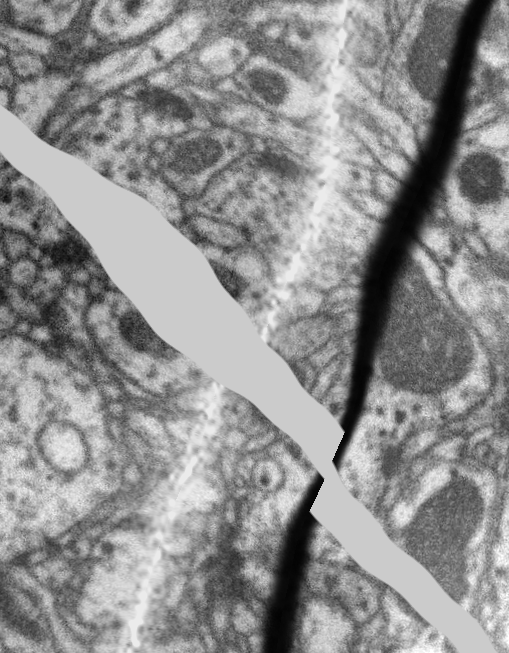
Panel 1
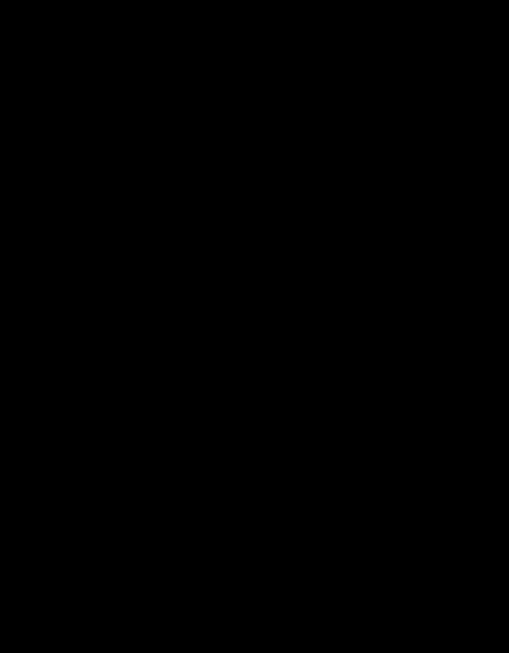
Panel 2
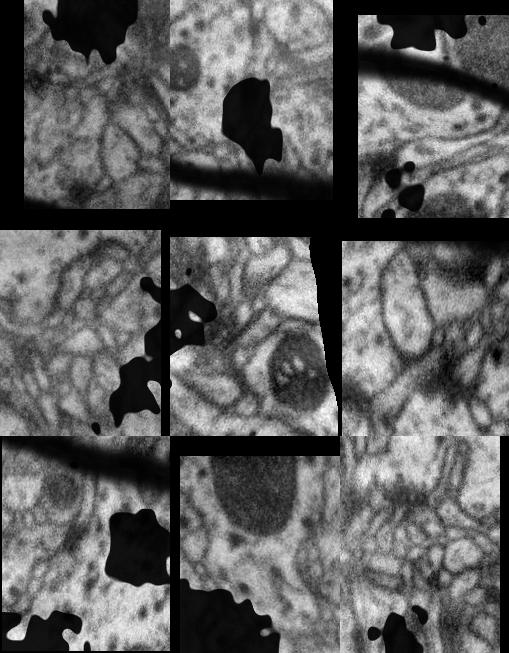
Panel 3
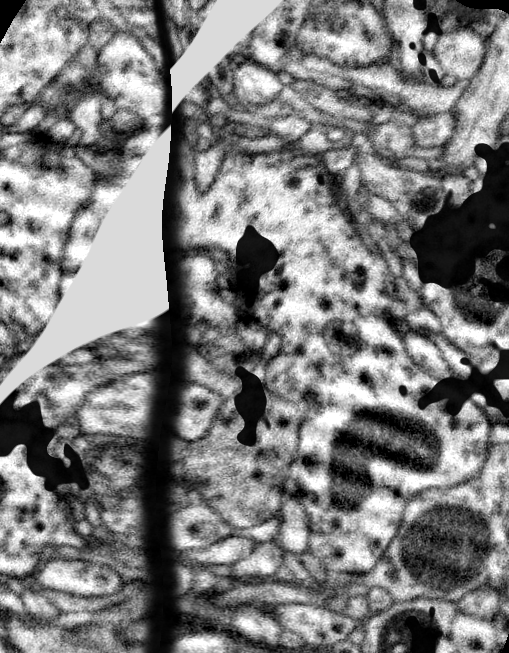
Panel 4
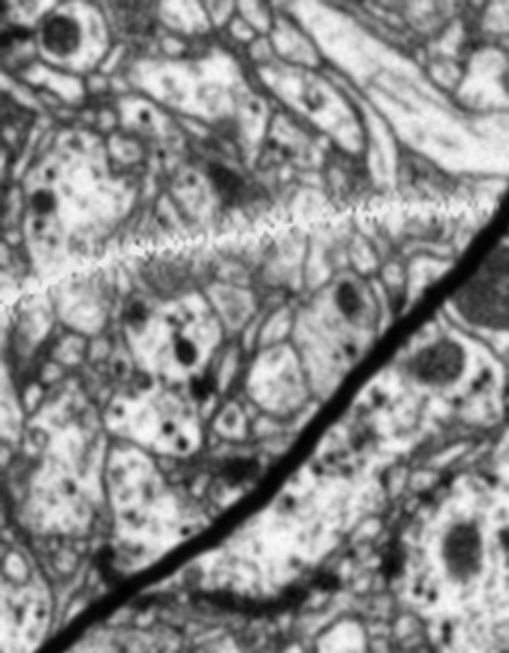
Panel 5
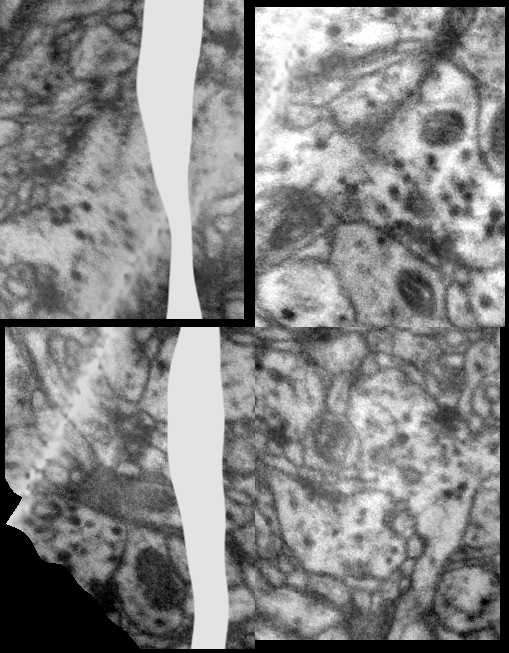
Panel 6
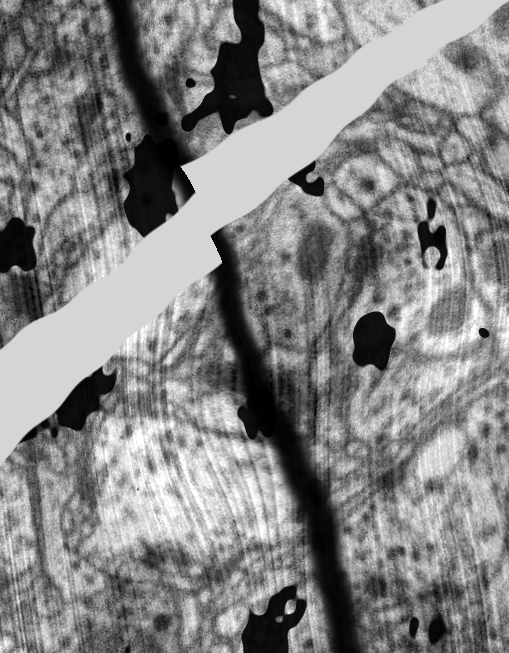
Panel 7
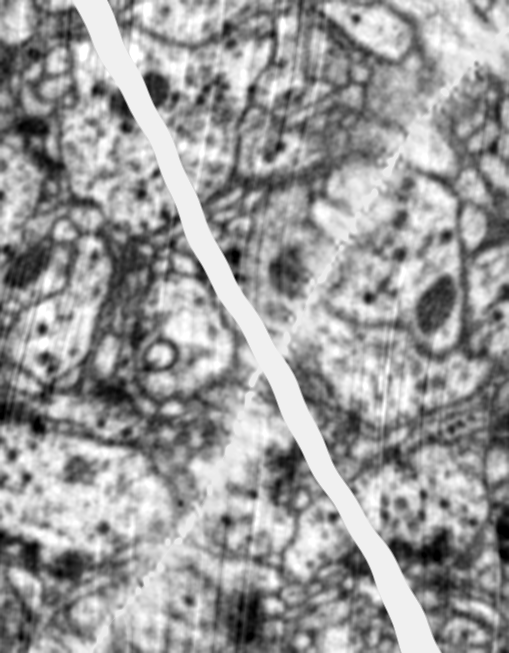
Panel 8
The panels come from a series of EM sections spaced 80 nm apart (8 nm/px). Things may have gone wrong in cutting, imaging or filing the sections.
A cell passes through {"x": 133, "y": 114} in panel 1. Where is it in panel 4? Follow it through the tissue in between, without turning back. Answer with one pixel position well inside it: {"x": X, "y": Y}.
{"x": 9, "y": 502}

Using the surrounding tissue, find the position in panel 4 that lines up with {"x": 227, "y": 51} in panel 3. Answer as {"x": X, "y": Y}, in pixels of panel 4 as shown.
{"x": 30, "y": 527}

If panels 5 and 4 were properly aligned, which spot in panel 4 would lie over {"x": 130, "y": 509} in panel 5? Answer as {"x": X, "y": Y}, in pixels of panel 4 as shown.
{"x": 105, "y": 199}

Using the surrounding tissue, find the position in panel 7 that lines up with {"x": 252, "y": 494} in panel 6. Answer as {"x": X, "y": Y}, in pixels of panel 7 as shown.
{"x": 38, "y": 187}

